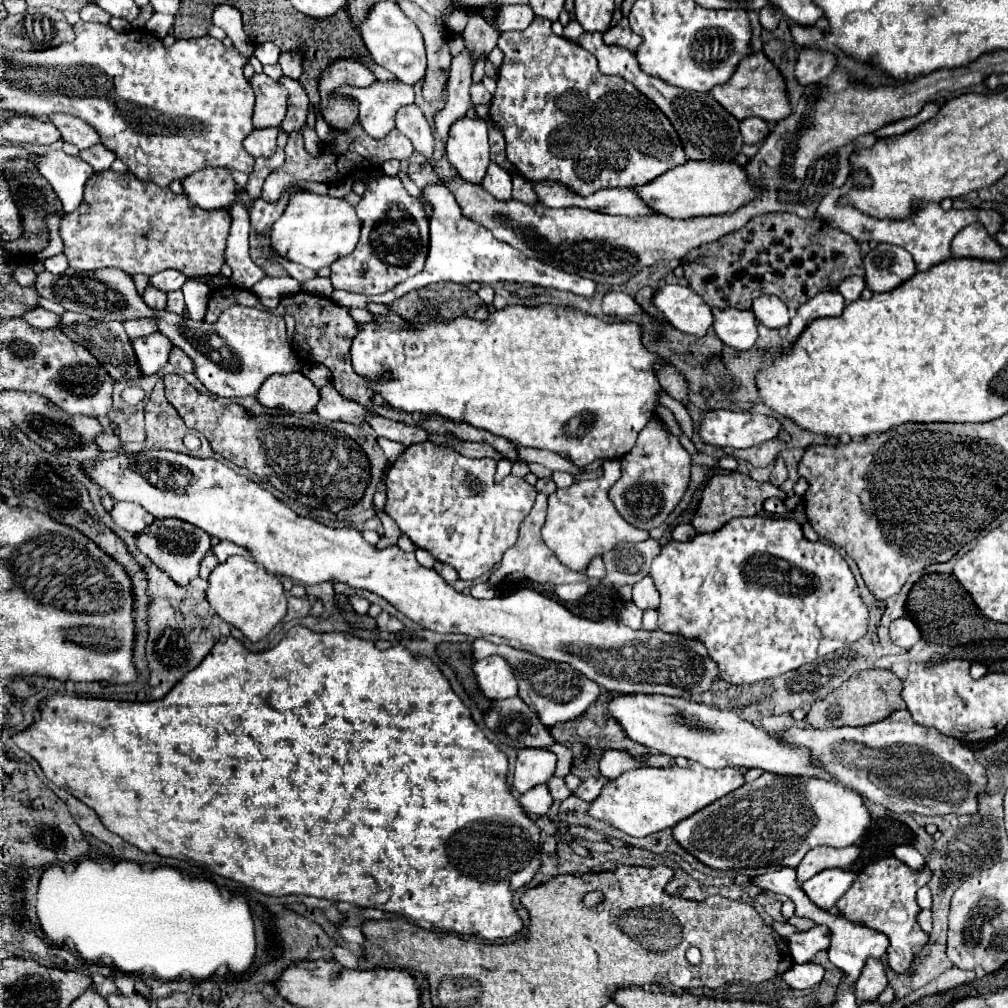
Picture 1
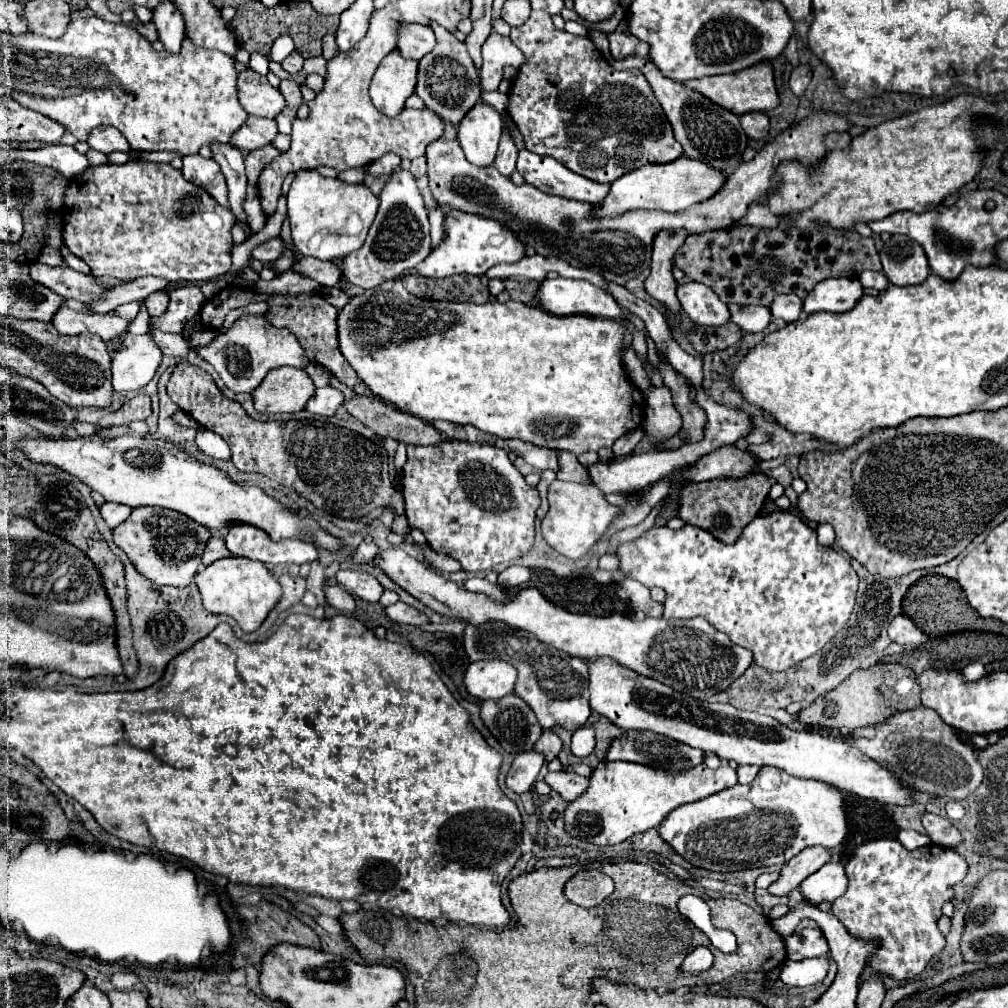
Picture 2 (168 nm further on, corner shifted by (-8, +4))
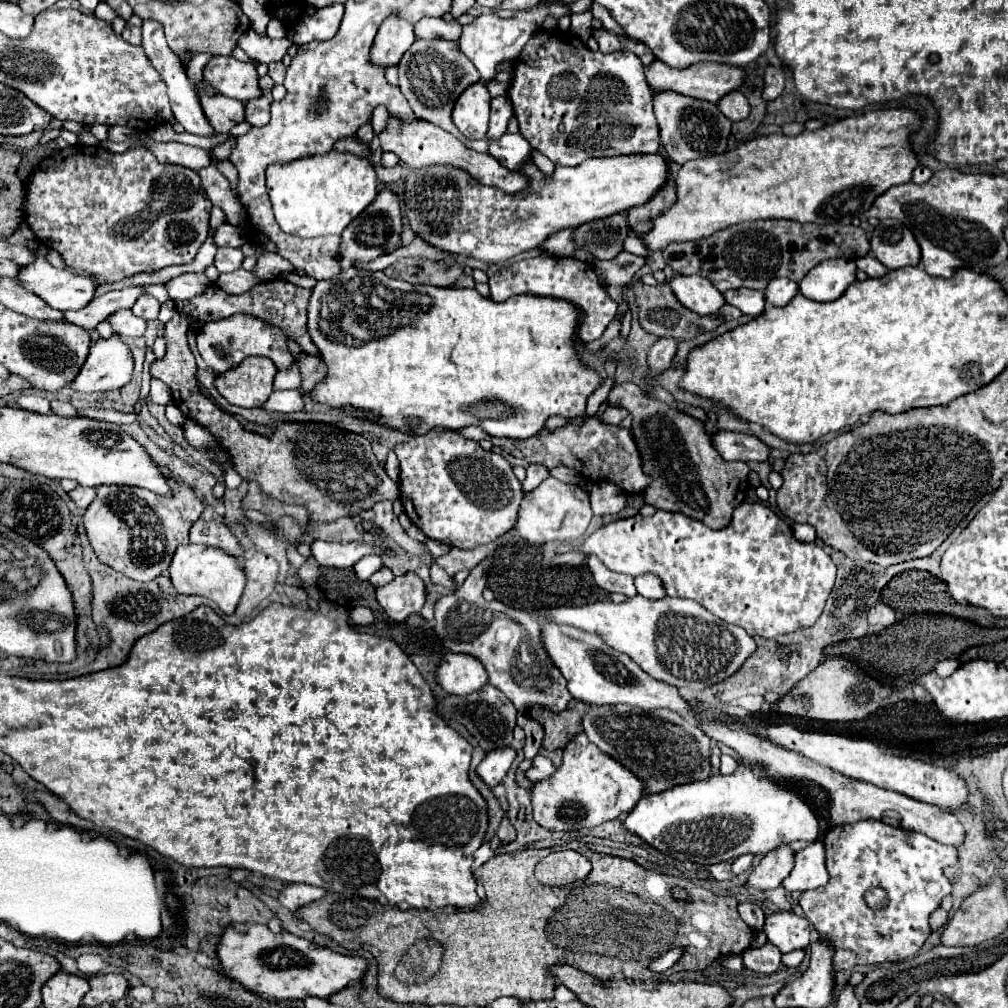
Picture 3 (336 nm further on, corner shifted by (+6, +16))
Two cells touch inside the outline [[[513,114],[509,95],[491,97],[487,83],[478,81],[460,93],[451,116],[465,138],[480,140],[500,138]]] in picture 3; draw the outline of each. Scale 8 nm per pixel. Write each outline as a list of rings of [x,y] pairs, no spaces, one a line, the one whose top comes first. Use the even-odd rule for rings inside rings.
[[[478,81],[464,89],[452,112],[452,120],[463,136],[470,140],[487,138],[491,94],[485,81]]]
[[[509,95],[491,97],[487,139],[497,139],[507,131],[509,120],[513,117],[513,106]]]

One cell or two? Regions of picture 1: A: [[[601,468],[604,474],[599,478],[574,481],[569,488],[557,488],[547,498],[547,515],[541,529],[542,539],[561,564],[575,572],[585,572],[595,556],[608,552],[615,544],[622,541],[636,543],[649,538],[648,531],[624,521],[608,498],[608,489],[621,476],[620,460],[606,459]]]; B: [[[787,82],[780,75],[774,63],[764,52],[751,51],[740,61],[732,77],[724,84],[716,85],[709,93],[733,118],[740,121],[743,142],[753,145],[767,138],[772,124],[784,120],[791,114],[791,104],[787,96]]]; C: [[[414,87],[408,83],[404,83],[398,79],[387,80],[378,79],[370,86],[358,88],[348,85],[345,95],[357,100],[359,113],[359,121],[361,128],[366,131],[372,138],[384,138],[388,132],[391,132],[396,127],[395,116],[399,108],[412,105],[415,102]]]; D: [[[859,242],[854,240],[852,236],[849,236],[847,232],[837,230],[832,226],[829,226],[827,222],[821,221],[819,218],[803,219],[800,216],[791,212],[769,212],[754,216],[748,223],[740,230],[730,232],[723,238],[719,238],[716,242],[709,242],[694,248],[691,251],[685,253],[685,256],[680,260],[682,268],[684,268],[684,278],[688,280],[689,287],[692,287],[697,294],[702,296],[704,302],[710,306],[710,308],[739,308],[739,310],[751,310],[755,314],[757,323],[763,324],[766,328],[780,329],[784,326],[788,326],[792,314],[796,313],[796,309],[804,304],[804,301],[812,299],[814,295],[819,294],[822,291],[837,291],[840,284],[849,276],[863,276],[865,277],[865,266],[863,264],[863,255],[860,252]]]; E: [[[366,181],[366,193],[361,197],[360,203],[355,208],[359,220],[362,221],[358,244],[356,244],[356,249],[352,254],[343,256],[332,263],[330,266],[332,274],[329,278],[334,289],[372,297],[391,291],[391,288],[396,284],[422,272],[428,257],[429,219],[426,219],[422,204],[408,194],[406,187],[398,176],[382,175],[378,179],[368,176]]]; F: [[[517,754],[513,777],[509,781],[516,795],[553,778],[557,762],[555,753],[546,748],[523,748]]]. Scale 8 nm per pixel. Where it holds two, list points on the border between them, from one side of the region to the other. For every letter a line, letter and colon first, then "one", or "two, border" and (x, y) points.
A: one
B: two, border (740, 121), (751, 116), (757, 116), (771, 124)
C: one
D: two, border (751, 309), (752, 302), (759, 295), (772, 294), (776, 295), (786, 305), (791, 314)
E: one
F: one

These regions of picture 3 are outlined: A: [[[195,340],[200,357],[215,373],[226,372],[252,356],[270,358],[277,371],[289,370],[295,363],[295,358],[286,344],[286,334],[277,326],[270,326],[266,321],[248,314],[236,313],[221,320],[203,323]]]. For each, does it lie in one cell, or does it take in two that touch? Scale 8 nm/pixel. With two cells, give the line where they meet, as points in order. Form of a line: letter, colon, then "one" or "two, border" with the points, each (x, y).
A: one

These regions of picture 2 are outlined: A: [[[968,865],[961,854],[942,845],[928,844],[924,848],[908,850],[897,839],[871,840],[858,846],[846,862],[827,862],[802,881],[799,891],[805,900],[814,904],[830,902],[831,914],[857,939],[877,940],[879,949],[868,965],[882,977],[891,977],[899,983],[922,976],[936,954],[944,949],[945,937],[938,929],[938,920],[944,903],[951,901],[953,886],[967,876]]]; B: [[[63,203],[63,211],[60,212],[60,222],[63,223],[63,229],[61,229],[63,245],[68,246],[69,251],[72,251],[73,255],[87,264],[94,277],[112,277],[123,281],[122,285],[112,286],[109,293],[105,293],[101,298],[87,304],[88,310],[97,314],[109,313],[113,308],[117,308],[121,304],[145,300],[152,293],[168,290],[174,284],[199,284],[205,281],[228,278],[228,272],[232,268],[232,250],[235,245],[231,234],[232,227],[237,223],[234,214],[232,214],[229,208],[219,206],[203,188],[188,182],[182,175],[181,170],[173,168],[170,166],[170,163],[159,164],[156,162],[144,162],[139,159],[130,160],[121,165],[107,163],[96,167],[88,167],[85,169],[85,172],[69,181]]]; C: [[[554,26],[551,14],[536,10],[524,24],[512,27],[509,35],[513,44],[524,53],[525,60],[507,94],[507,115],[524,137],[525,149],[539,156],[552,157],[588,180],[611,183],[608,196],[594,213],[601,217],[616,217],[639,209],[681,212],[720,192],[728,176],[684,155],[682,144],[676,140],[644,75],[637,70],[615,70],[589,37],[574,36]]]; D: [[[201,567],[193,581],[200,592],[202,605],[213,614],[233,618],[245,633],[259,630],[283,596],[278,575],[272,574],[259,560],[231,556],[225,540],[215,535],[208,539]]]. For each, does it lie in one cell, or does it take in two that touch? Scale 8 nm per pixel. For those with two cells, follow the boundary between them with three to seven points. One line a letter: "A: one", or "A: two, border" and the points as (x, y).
A: two, border (844, 862), (845, 876), (848, 882), (845, 891), (833, 903)
B: two, border (123, 283), (141, 276), (160, 275), (173, 284)
C: two, border (683, 155), (665, 163), (642, 165), (610, 182)
D: two, border (230, 556), (216, 559), (202, 568)

